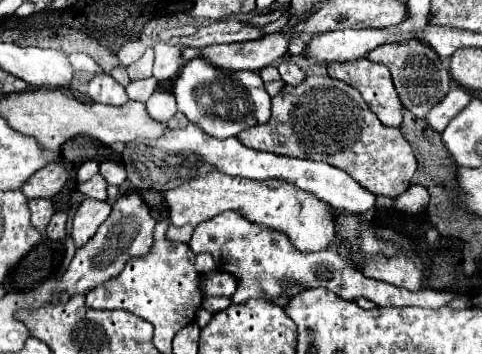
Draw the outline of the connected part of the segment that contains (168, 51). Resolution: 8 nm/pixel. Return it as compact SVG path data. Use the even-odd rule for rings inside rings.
M158 41L154 43L154 53L156 53L156 61L154 61L154 77L158 81L166 81L172 79L178 71L180 71L180 63L182 63L182 47Z

